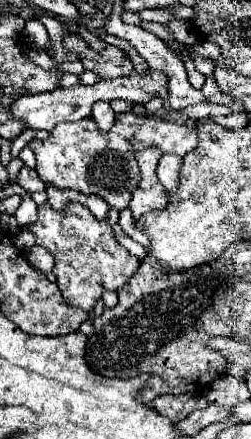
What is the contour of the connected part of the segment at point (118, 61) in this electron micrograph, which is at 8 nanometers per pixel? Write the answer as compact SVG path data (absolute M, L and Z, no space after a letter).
M68 34L62 40L64 48L80 58L86 70L96 72L104 80L124 78L132 74L132 62L124 58L124 52L116 46L106 46L102 52L94 50L80 34Z

